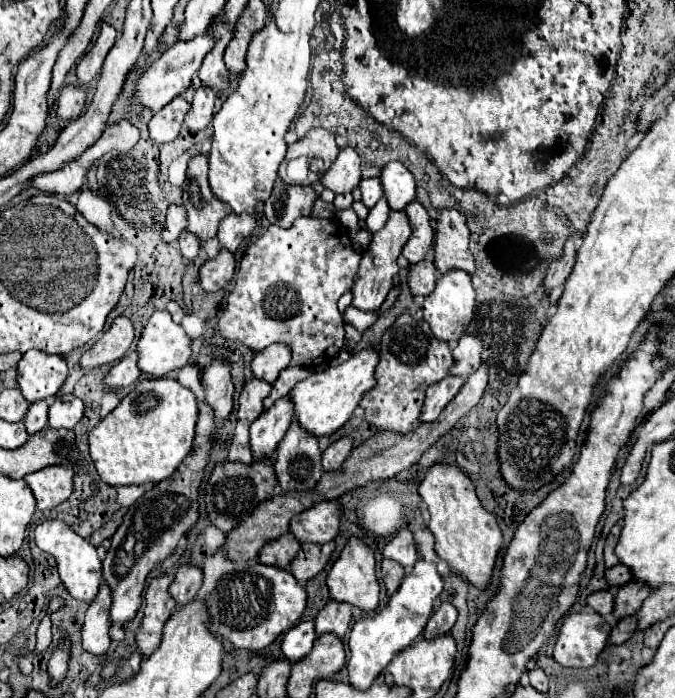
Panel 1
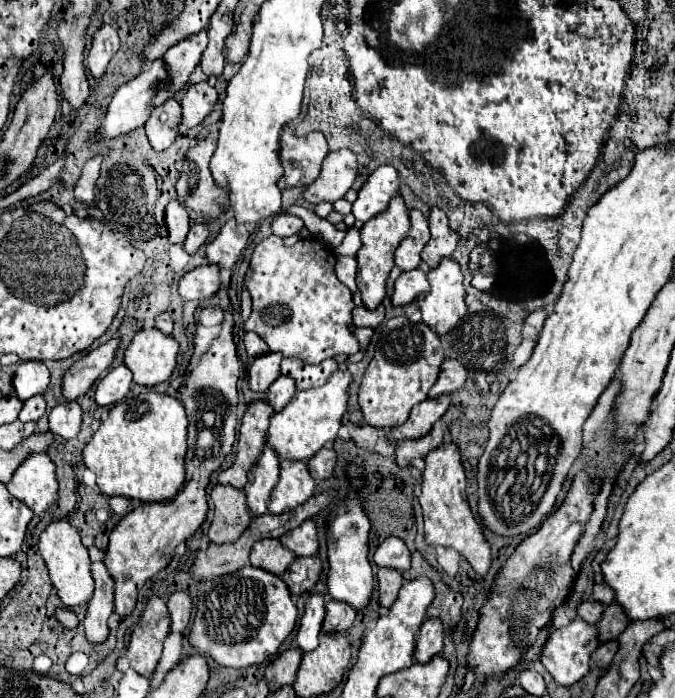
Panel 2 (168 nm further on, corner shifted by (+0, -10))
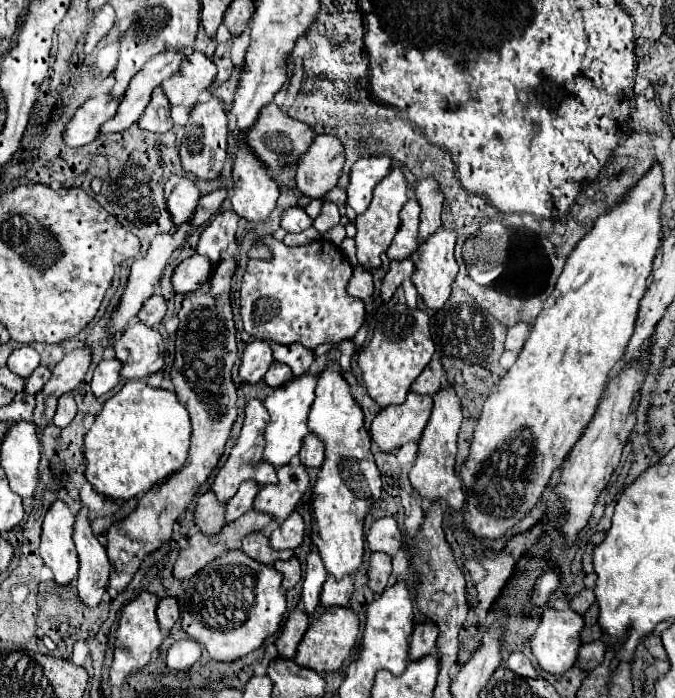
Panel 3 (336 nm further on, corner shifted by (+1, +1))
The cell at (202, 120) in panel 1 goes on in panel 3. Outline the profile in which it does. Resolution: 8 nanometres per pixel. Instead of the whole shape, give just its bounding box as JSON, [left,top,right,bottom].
[162,52,216,106]

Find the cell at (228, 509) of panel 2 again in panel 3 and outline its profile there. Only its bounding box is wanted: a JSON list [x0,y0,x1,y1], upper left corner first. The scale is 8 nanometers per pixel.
[194,490,224,536]

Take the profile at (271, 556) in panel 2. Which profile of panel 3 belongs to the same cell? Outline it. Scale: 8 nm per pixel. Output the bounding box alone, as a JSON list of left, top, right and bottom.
[242,532,294,566]

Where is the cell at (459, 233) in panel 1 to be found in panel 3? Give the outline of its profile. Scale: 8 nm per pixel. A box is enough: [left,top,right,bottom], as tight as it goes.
[414,178,444,240]

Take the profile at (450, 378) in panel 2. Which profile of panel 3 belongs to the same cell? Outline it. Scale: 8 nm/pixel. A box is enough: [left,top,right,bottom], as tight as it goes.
[410,360,444,394]

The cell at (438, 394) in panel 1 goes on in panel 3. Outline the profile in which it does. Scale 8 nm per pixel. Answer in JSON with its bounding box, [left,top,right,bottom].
[370,394,432,452]

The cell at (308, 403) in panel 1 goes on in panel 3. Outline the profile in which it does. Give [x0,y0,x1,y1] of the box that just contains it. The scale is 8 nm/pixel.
[262,374,316,466]

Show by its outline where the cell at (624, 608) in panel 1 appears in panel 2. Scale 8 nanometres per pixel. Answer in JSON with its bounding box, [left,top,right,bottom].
[597,603,629,643]

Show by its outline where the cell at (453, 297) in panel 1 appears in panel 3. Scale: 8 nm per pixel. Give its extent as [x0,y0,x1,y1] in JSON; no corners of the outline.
[412,226,458,308]

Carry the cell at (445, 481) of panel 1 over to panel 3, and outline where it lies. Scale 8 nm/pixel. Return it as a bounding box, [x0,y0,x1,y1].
[410,384,464,510]

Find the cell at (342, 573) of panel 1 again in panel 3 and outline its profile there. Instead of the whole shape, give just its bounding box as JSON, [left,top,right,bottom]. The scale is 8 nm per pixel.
[302,362,380,614]

